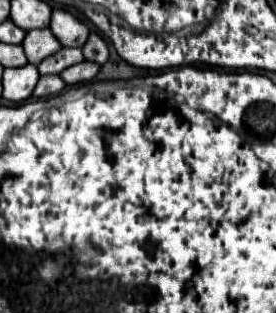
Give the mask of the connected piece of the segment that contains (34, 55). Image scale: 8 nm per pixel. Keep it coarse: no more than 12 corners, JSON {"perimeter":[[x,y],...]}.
{"perimeter":[[51,28],[27,32],[27,60],[39,64],[61,50]]}

